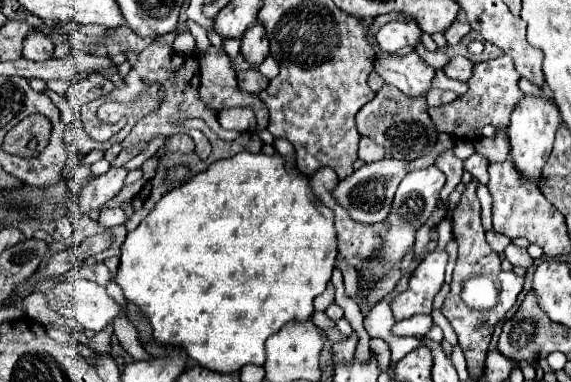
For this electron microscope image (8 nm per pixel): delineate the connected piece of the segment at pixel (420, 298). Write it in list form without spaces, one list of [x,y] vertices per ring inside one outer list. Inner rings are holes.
[[[436,249],[410,273],[408,289],[390,299],[390,309],[396,321],[408,319],[416,313],[432,313],[432,301],[444,285],[446,263],[448,253],[444,249]]]

